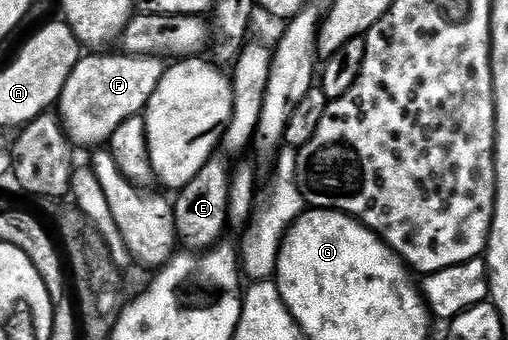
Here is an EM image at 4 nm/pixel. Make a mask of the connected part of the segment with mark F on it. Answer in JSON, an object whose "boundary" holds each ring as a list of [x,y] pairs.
{"boundary":[[[108,52],[85,53],[60,93],[58,110],[77,147],[99,147],[111,139],[122,120],[143,115],[166,69],[165,59],[155,54],[104,53]]]}

